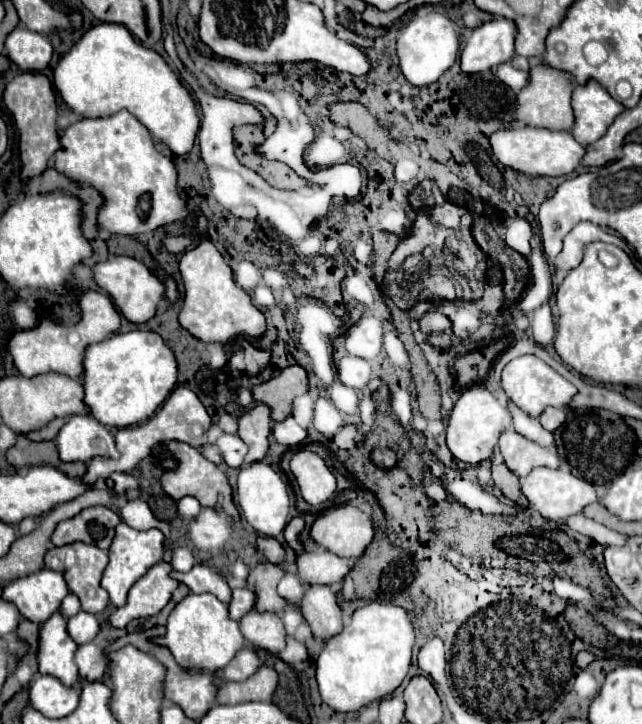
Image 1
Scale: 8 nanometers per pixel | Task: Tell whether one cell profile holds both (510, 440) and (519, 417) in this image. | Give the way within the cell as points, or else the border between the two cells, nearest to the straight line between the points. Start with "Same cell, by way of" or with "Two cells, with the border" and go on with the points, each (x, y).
Two cells, with the border (512, 428), (515, 428), (515, 431), (523, 437), (529, 438), (529, 441), (534, 441), (545, 447), (555, 446)

